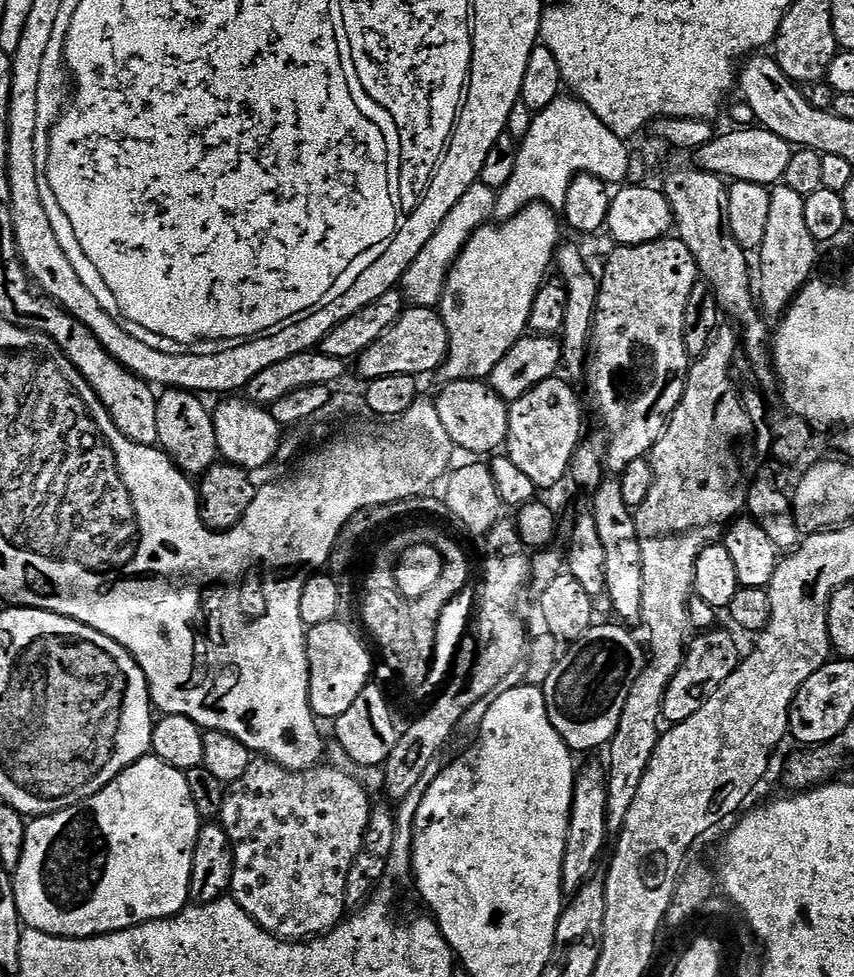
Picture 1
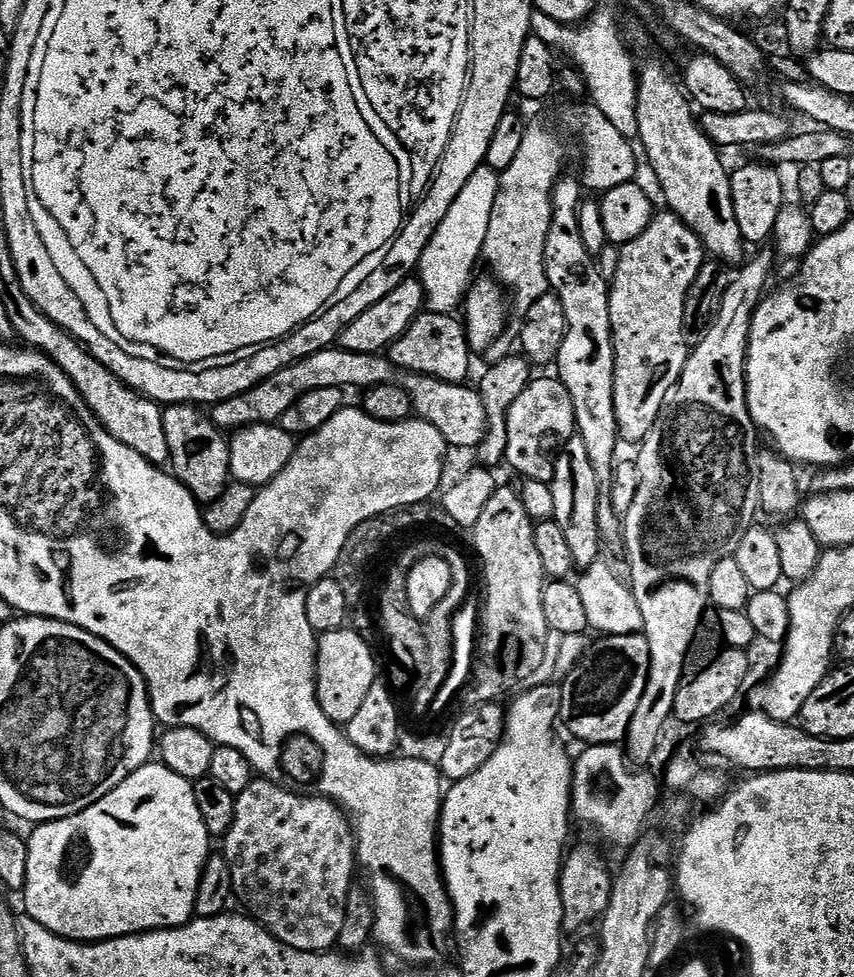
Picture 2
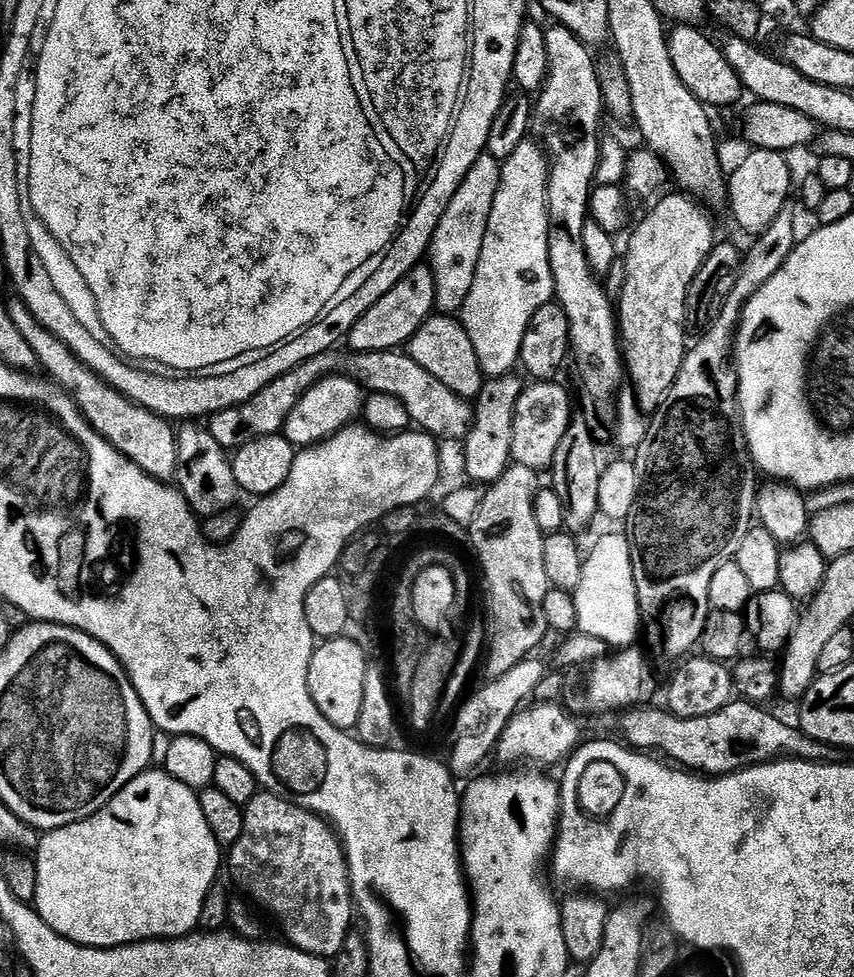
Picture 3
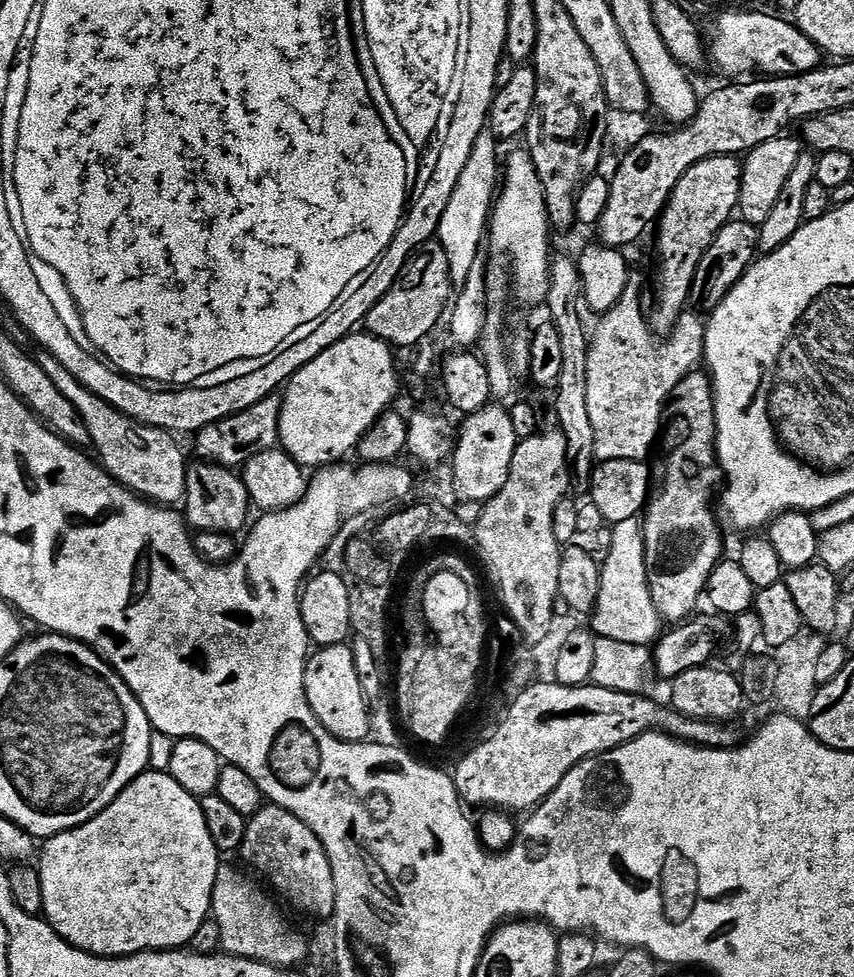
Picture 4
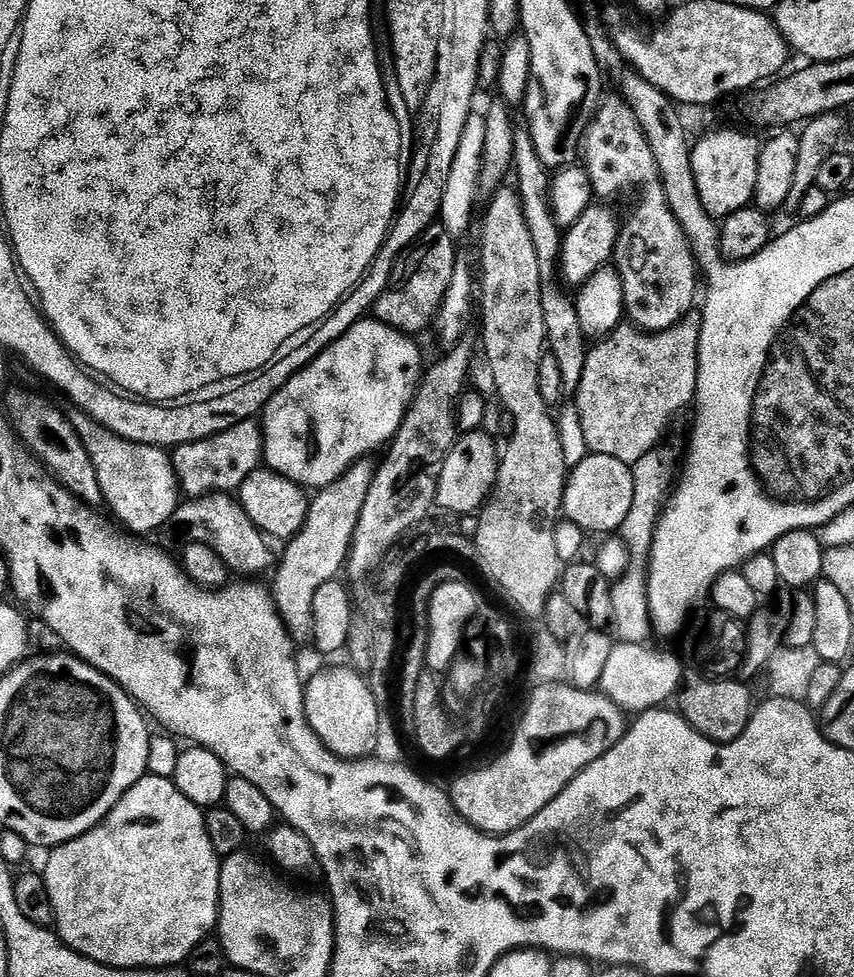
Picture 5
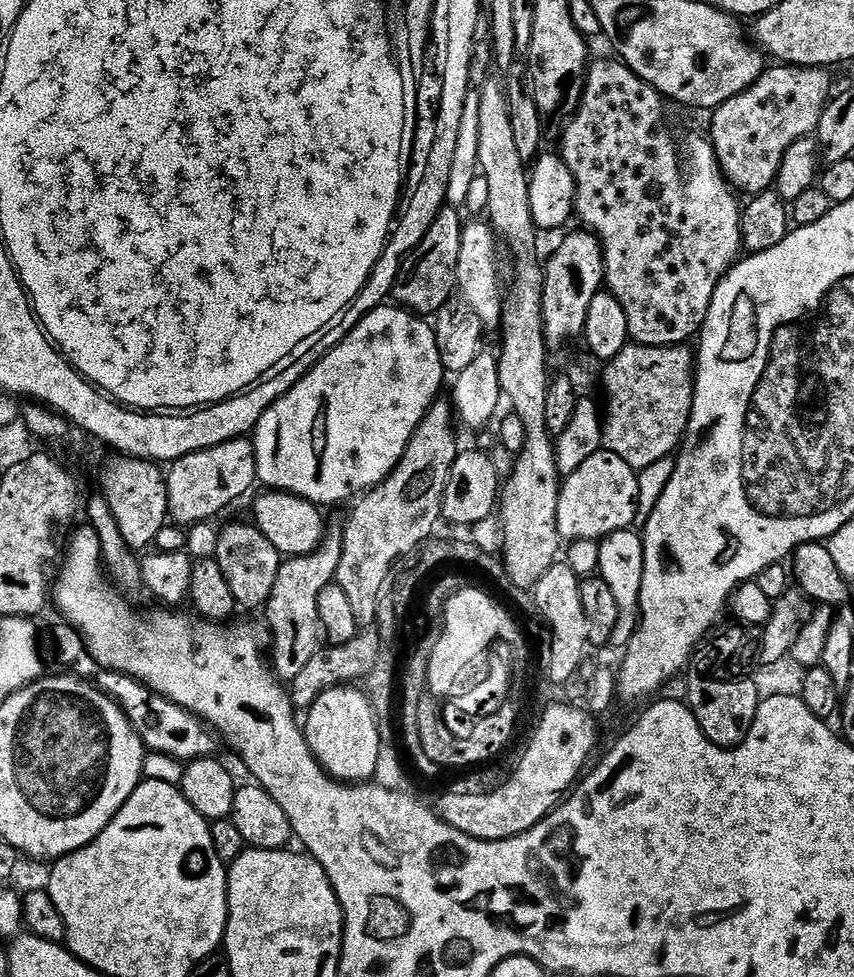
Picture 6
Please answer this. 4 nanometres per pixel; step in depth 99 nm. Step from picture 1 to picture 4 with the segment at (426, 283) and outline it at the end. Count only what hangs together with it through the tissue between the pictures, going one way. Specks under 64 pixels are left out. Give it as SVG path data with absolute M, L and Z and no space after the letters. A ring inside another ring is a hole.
M485 128L474 142L470 158L459 175L458 184L450 202L446 202L446 210L440 219L438 239L446 250L446 258L450 261L450 276L453 285L461 286L469 277L477 257L479 244L486 240L486 233L492 215L492 205L500 184L500 158L498 162L499 141L492 131Z

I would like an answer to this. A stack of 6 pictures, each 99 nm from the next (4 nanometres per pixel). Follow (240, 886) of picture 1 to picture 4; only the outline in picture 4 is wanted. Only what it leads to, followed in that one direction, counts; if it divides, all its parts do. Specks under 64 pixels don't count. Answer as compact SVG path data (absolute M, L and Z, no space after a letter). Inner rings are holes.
M268 802L248 817L246 838L242 838L238 856L249 864L247 867L281 901L289 900L298 911L305 912L308 916L331 917L336 908L336 891L330 858L318 834L314 834L314 830L310 830L310 826L302 822L302 818L294 818L290 810Z

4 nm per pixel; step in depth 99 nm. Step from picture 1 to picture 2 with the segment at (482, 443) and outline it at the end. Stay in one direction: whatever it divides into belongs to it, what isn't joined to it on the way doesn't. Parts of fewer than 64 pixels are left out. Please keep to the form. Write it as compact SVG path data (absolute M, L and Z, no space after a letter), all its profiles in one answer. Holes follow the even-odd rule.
M404 374L401 377L398 383L406 390L406 394L410 394L413 413L419 419L430 422L430 426L434 426L434 430L442 434L447 444L454 447L479 449L485 436L489 435L490 429L486 406L475 387L467 388L469 385L464 382L451 384L440 380L437 376Z

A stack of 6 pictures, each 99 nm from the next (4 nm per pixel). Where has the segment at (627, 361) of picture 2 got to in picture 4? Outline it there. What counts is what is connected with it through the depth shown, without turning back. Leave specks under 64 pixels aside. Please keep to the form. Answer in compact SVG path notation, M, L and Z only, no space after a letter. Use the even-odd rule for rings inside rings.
M711 156L690 166L690 170L686 170L686 174L682 174L680 181L672 187L672 197L660 213L655 229L660 269L656 272L656 309L650 312L650 323L658 337L668 336L680 313L685 311L702 254L706 254L718 230L722 230L722 226L733 219L739 209L741 178L742 164L737 157Z

